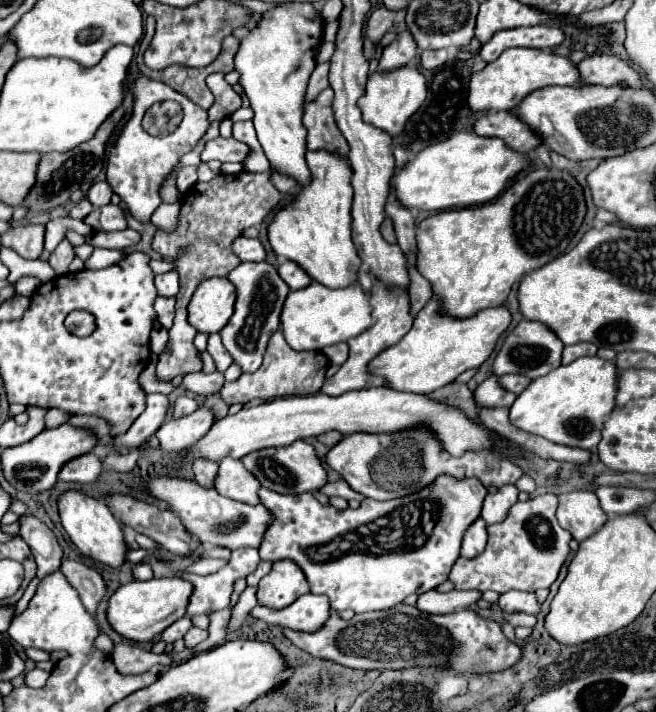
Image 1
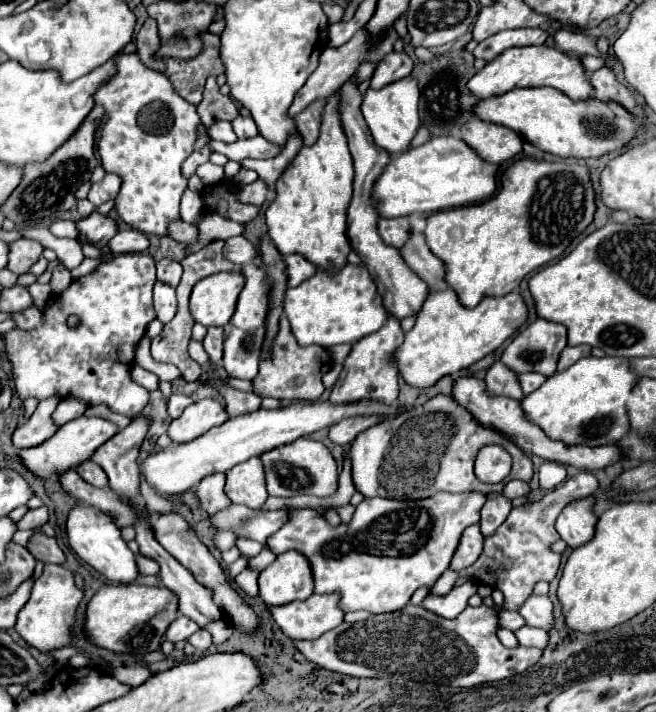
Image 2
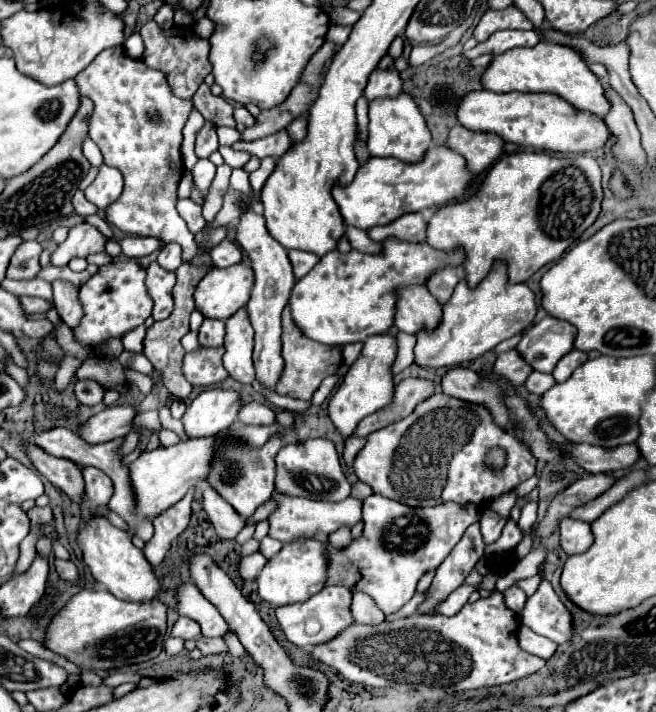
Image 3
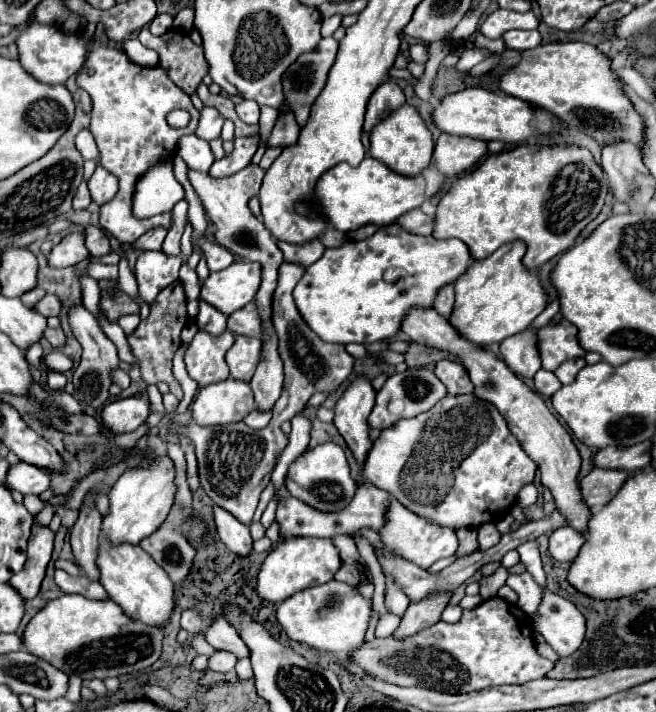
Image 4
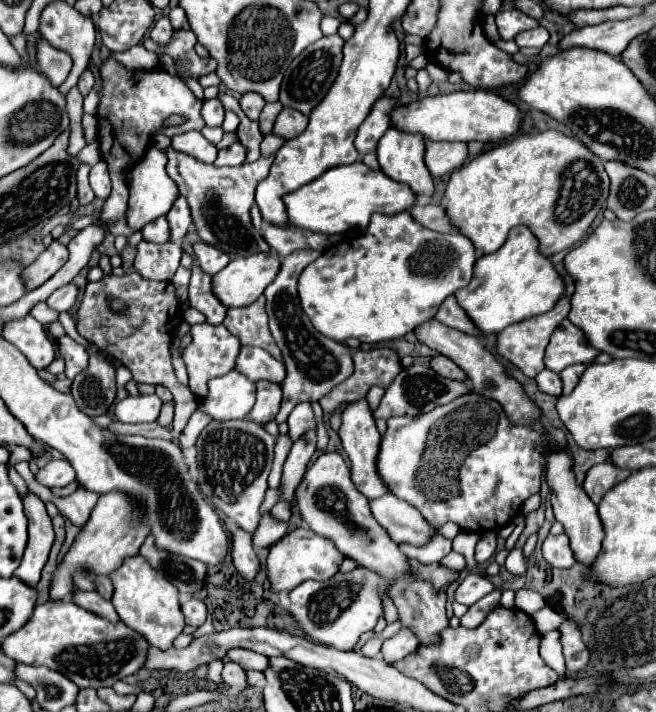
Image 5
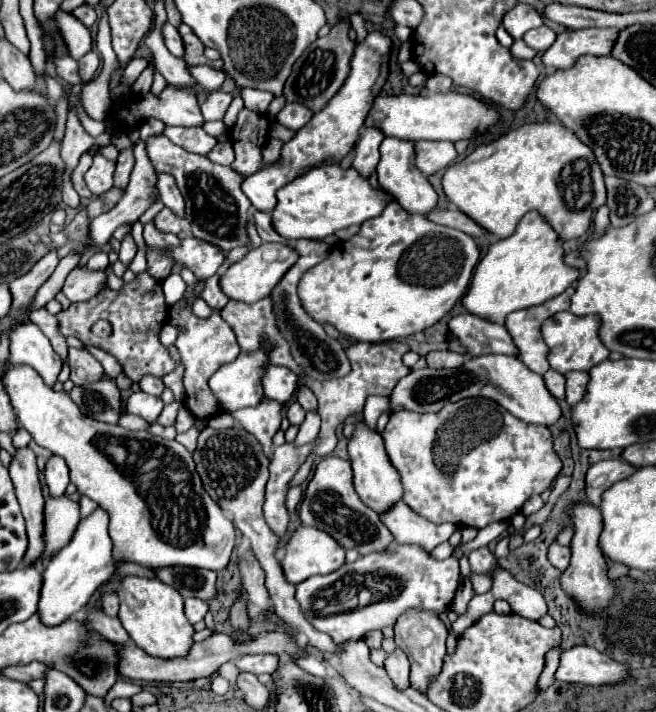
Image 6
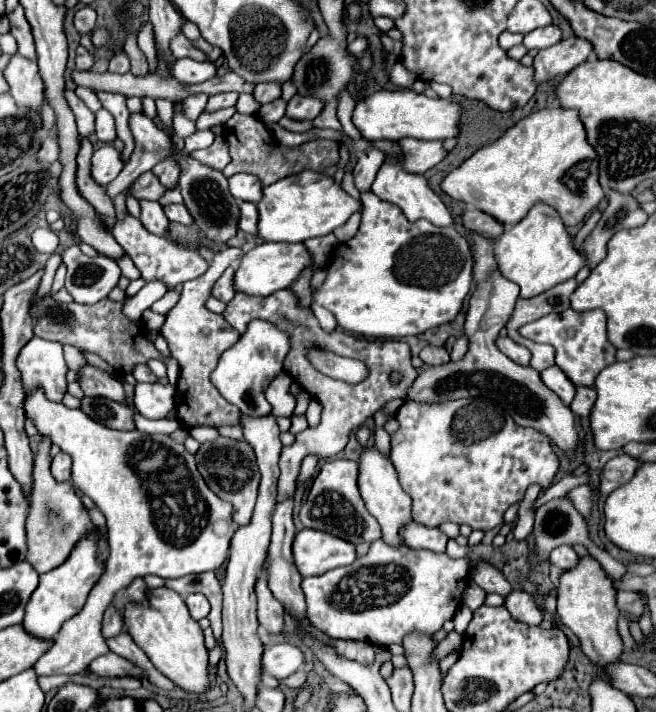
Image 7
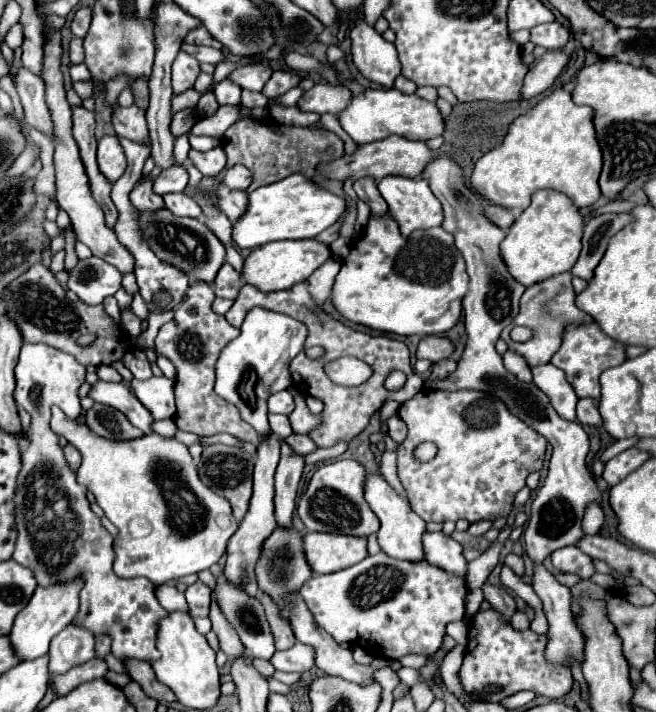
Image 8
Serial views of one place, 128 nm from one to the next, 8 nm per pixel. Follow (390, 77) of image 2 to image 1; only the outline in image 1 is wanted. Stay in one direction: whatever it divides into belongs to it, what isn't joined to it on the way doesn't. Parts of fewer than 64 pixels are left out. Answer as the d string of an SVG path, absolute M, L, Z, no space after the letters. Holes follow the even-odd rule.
M410 32L398 34L398 38L382 50L382 58L378 64L378 72L392 72L398 68L408 66L416 58L416 42L412 40Z

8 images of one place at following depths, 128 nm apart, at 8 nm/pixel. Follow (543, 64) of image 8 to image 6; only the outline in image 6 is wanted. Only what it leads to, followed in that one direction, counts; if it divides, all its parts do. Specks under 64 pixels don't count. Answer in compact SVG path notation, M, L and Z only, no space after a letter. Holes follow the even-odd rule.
M586 28L586 30L566 30L558 34L556 42L544 52L542 64L552 66L556 70L572 68L578 56L608 56L610 48L616 40L616 32L612 28Z

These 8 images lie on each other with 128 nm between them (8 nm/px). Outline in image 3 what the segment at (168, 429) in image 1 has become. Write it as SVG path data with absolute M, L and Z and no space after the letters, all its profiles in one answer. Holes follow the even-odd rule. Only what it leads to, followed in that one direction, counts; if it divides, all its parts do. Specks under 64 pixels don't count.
M210 388L198 394L182 416L186 434L192 438L214 436L230 428L242 408L240 394L226 388Z

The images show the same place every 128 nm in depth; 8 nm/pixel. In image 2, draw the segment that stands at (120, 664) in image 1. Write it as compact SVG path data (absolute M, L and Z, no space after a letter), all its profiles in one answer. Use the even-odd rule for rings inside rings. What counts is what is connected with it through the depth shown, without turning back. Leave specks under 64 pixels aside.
M139 661L135 666L113 666L114 677L124 684L128 684L132 688L138 687L144 683L144 680L150 676L150 670L148 666L143 662Z

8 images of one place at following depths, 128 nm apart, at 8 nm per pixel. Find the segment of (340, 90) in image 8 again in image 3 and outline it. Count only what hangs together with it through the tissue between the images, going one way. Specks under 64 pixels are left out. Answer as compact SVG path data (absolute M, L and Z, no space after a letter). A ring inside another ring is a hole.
M280 130L268 138L260 138L260 140L254 140L254 142L236 142L232 148L236 150L244 150L244 152L250 152L258 158L264 158L264 156L274 156L274 158L280 158L288 148L292 146L292 138L286 130Z

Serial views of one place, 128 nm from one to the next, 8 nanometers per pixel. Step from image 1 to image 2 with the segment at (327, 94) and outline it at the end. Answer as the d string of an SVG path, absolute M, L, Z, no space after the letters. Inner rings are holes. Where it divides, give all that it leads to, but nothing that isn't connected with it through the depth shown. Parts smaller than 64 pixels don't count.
M316 100L314 104L310 104L304 112L300 112L294 118L296 130L300 132L300 136L304 138L304 144L310 146L318 140L318 130L320 130L320 114L322 114L322 106L324 100Z

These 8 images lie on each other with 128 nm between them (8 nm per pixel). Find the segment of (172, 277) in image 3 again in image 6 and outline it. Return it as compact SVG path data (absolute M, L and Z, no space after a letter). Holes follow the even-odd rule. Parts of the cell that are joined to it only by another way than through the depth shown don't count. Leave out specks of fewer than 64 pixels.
M150 220L148 224L144 224L144 240L146 240L148 248L166 248L168 244L178 244L178 242L180 242L178 236L160 232L160 230L154 226L154 220ZM160 252L146 254L148 260L148 274L154 276L156 280L164 280L170 276L172 272L172 260L164 260L164 256L160 256Z

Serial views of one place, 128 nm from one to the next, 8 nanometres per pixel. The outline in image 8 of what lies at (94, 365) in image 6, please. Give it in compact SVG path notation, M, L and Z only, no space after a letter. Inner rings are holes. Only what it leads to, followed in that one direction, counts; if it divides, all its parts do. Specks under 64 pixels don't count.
M100 380L98 384L92 386L90 398L94 398L100 404L106 404L106 406L112 406L112 408L120 410L144 434L154 434L152 414L140 404L140 400L130 392L130 388L124 382L108 384L108 382Z

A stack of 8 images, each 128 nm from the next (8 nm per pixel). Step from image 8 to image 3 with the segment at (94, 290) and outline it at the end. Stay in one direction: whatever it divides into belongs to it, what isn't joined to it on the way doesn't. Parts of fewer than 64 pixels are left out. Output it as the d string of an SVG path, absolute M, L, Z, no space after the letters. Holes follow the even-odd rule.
M20 298L20 302L24 304L24 310L30 314L30 316L42 316L46 314L50 308L52 308L52 302L44 300L44 298Z

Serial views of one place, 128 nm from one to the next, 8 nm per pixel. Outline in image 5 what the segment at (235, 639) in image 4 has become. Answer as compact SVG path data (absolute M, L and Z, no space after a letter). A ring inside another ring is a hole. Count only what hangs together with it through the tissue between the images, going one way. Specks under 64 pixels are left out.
M232 650L228 652L228 658L236 664L240 664L242 670L260 670L264 672L268 668L268 658L256 652L248 652L248 650Z

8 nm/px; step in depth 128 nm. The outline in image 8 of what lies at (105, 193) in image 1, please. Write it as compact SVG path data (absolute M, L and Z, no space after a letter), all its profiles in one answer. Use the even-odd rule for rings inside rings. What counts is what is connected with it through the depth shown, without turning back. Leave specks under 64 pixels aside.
M102 136L98 140L98 166L100 172L110 180L116 182L126 168L126 156L118 142L118 136Z

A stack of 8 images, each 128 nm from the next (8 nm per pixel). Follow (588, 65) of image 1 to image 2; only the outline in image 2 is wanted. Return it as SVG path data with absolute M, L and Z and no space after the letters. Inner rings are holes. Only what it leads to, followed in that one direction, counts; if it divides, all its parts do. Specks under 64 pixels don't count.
M604 66L604 68L596 70L592 74L590 82L594 86L594 98L596 100L600 100L600 102L616 102L628 112L632 112L636 108L632 92L616 78L612 68Z

